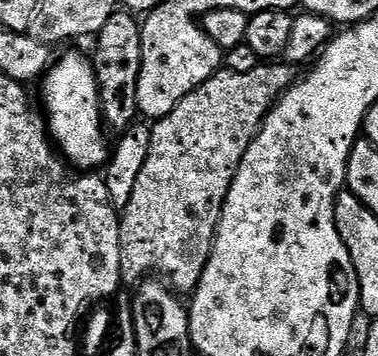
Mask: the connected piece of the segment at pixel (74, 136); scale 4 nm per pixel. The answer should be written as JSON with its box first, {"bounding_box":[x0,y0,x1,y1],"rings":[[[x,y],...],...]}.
{"bounding_box":[42,54,110,172],"rings":[[[80,54],[57,57],[52,69],[42,79],[44,102],[42,110],[46,115],[48,133],[59,153],[77,171],[96,172],[110,157],[110,142],[104,139],[105,127],[100,112],[100,86],[96,82],[96,67]]]}

